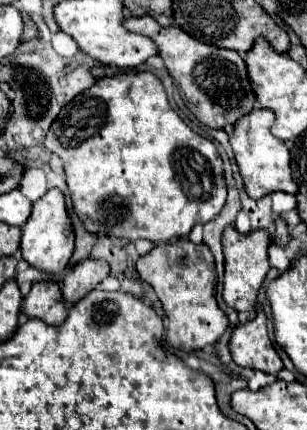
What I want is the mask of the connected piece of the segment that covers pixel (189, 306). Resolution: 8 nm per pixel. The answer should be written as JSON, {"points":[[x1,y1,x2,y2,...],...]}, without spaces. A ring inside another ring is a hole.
{"points":[[187,237,179,241,159,243,147,255,139,257,137,271,141,279,155,289,159,301,163,303,169,319,167,343,173,349,197,351,205,345,213,345,219,341,229,321,215,301,215,261,205,243,195,245,187,241]]}

